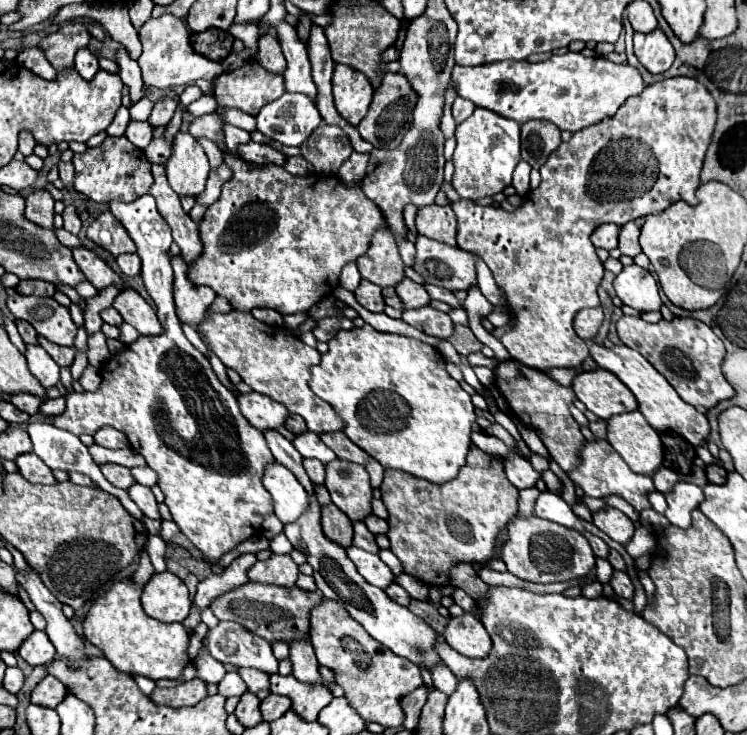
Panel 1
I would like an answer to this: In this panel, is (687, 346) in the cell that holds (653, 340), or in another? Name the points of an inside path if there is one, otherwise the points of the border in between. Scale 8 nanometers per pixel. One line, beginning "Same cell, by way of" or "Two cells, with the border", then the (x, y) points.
Same cell, by way of (670, 341)

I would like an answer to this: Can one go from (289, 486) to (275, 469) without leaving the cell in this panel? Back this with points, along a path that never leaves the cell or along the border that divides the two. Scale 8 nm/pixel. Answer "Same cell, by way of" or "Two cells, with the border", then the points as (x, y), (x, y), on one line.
Same cell, by way of (284, 477)

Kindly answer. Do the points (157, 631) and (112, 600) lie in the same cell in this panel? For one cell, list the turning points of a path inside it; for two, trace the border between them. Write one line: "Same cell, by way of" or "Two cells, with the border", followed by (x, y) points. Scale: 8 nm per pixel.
Same cell, by way of (120, 619)

